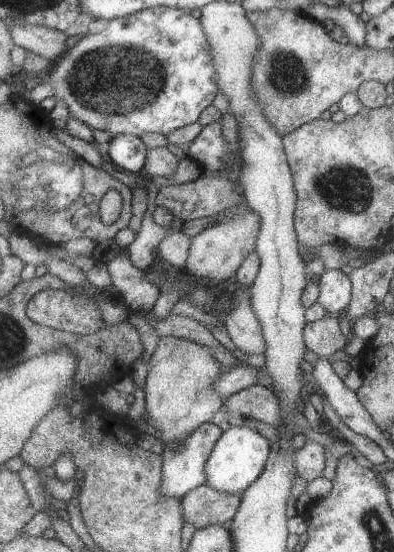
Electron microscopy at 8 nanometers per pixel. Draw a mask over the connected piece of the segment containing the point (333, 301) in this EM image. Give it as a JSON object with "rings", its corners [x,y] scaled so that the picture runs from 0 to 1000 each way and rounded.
{"rings":[[[832,487],[812,500],[810,545],[840,572],[865,572],[893,547],[893,507],[876,487]]]}

